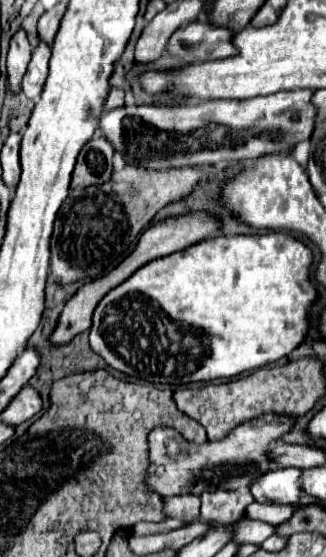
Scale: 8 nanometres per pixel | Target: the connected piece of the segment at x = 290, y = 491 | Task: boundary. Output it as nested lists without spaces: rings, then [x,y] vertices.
[[[277,469],[265,473],[251,485],[251,493],[257,503],[297,503],[303,495],[301,469]]]

